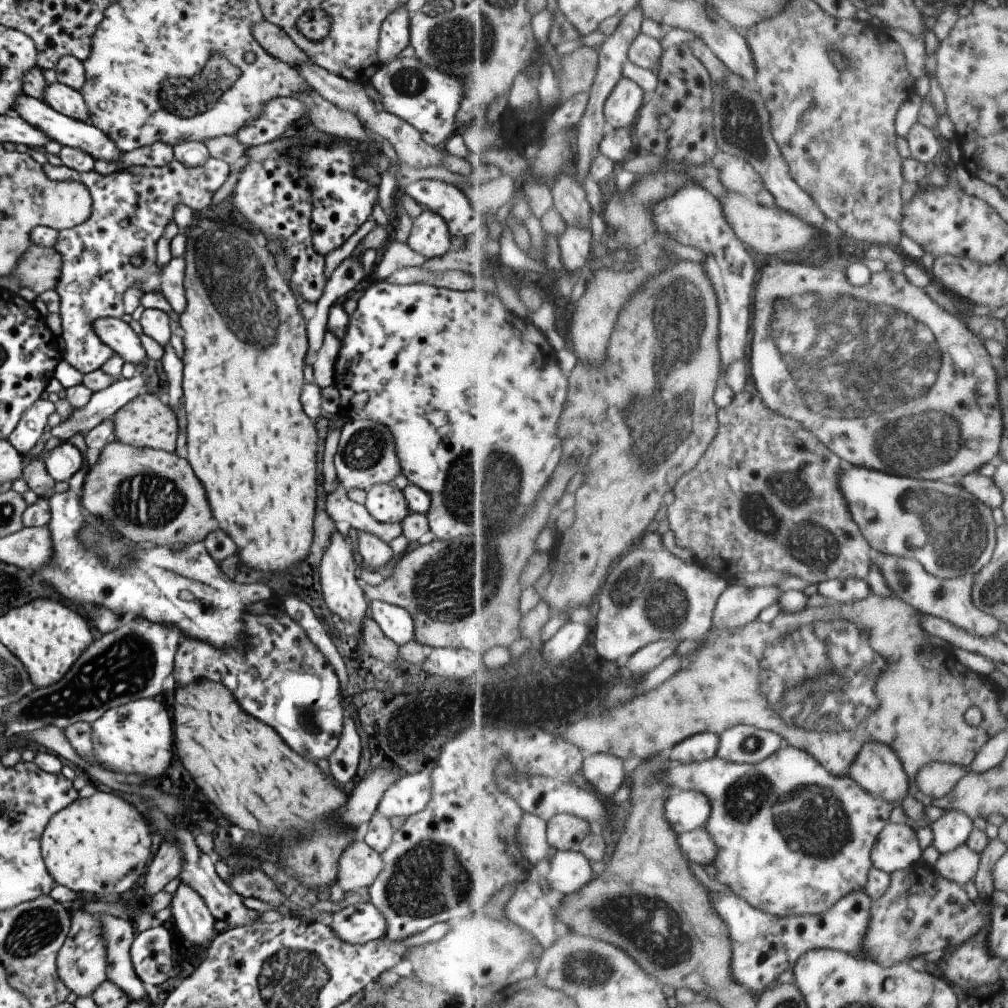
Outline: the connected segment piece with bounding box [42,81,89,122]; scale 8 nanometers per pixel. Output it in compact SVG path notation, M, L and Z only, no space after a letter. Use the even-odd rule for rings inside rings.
M57 81L45 86L42 102L45 102L53 111L69 116L73 120L85 122L89 116L81 94Z

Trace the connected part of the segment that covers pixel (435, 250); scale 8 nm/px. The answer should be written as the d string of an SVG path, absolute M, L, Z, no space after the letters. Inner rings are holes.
M423 210L412 221L405 245L422 260L435 258L450 250L449 232L443 218L431 210Z

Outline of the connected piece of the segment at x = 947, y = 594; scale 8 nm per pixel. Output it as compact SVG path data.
M873 552L871 566L879 566L881 574L885 576L887 586L893 590L893 595L911 604L924 615L933 615L959 626L971 634L977 636L996 636L1002 624L983 610L977 608L976 603L971 600L971 590L975 576L962 575L953 579L941 579L933 577L925 566L921 565L915 558L904 558L888 553Z

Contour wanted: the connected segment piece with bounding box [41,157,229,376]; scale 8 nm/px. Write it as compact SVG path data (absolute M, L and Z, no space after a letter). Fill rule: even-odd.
M209 157L205 166L197 168L187 168L177 160L172 160L169 164L163 164L159 168L145 168L145 166L129 166L124 170L119 170L107 176L101 176L94 170L85 174L79 174L69 170L64 165L50 166L48 163L41 165L43 173L51 180L73 180L79 182L87 188L91 198L91 214L87 219L69 229L57 231L57 240L53 249L61 256L61 268L59 268L59 280L54 292L59 296L59 319L62 333L60 337L65 343L61 359L73 366L82 376L99 369L109 356L113 356L113 350L101 343L97 334L91 328L91 322L97 318L119 319L124 314L123 292L137 284L140 291L159 292L167 304L172 309L173 318L176 319L187 304L185 300L185 290L183 290L183 280L185 280L185 260L181 256L173 256L167 264L161 268L155 264L156 243L164 233L165 226L172 221L173 210L177 204L183 204L191 209L196 215L201 211L208 211L213 193L225 182L228 174L228 165L223 160ZM134 255L141 258L141 264L134 267L130 263L130 258Z

